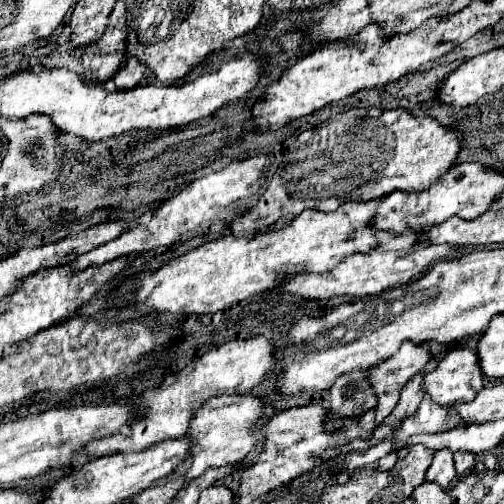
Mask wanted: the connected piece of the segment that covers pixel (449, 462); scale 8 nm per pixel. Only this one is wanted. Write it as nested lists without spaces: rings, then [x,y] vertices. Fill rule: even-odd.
[[[440,449],[434,453],[434,461],[426,473],[426,479],[432,483],[438,483],[444,491],[450,489],[450,483],[456,479],[454,457],[450,449]]]

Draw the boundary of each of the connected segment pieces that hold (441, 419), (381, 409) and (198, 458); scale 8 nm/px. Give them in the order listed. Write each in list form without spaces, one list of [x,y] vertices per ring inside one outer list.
[[[424,395],[418,411],[408,417],[396,431],[394,431],[394,439],[398,439],[400,449],[406,449],[406,443],[412,435],[422,435],[422,433],[438,433],[438,431],[446,431],[446,429],[454,429],[454,427],[466,427],[462,423],[458,423],[458,419],[454,417],[452,409],[436,405],[428,395]]]
[[[404,341],[404,345],[384,363],[368,369],[370,385],[378,399],[378,425],[384,417],[392,413],[400,399],[400,391],[406,381],[416,375],[430,361],[428,345],[418,345],[414,341]]]
[[[220,395],[208,399],[190,421],[190,427],[186,431],[186,437],[190,441],[188,457],[192,459],[192,465],[184,477],[184,485],[188,485],[192,479],[200,477],[210,467],[226,467],[242,461],[250,451],[256,449],[256,433],[262,425],[262,403],[258,397],[252,395]]]

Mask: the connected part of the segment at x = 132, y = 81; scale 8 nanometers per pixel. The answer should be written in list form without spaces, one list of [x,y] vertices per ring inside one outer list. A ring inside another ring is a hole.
[[[128,56],[123,66],[113,77],[113,81],[120,90],[132,89],[140,83],[146,71],[146,66],[136,57]]]

